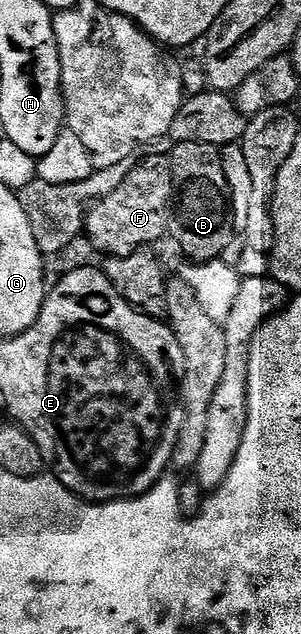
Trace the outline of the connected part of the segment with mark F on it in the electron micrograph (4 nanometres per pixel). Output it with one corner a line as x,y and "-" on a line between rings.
145,154
134,169
134,173
130,173
130,177
126,177
126,181
122,181
122,185
118,185
118,189
114,189
114,193
110,193
110,197
100,199
99,202
92,204
88,217
84,221
86,239
88,235
89,241
101,251
101,256
104,257
129,255
143,247
156,245
160,238
165,238
168,230
173,194
174,180
171,158
168,155

